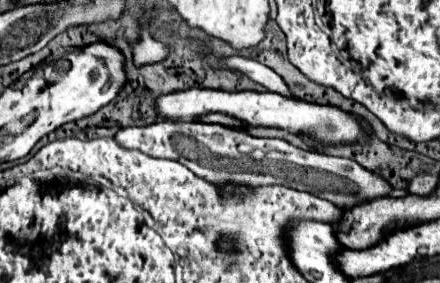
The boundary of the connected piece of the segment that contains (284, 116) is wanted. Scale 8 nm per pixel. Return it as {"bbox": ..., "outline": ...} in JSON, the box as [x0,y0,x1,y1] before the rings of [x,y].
{"bbox":[157,88,363,144],"outline":[[[191,88],[185,92],[173,92],[157,98],[157,110],[161,118],[169,120],[193,120],[195,116],[203,116],[207,112],[223,112],[235,116],[251,126],[277,126],[295,134],[309,134],[315,140],[329,142],[329,144],[345,144],[355,142],[363,134],[361,124],[347,112],[335,106],[317,106],[297,98],[283,98],[275,92],[223,92],[223,90],[203,90]]]}

